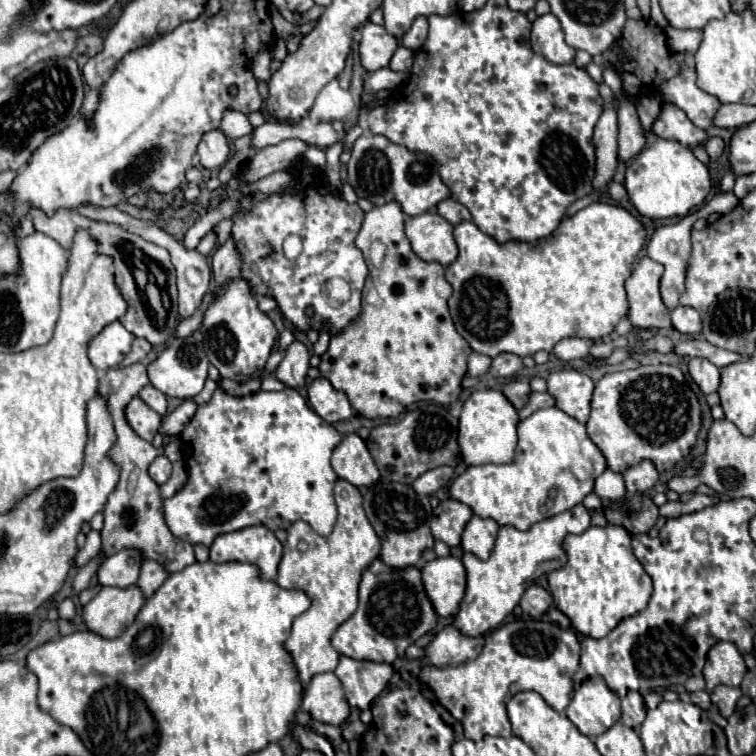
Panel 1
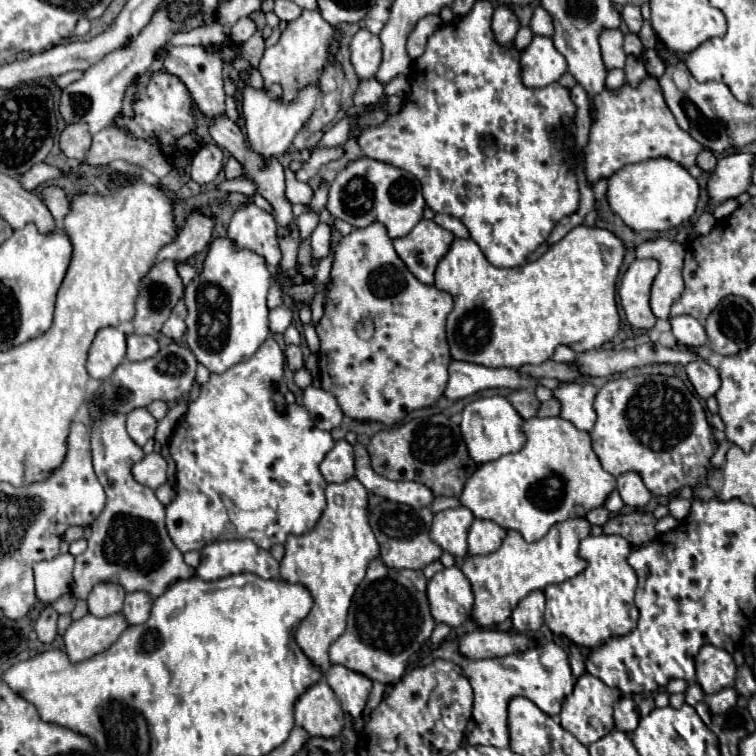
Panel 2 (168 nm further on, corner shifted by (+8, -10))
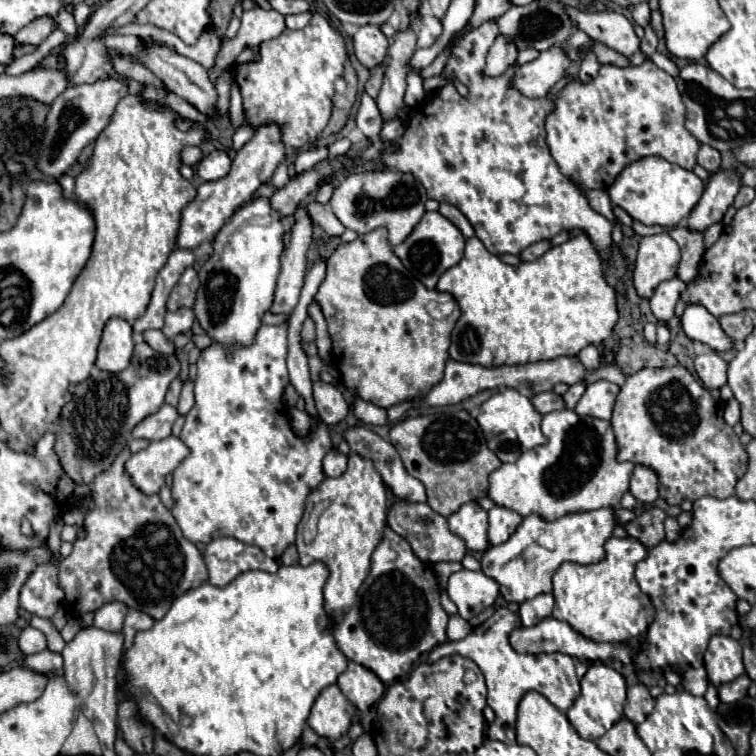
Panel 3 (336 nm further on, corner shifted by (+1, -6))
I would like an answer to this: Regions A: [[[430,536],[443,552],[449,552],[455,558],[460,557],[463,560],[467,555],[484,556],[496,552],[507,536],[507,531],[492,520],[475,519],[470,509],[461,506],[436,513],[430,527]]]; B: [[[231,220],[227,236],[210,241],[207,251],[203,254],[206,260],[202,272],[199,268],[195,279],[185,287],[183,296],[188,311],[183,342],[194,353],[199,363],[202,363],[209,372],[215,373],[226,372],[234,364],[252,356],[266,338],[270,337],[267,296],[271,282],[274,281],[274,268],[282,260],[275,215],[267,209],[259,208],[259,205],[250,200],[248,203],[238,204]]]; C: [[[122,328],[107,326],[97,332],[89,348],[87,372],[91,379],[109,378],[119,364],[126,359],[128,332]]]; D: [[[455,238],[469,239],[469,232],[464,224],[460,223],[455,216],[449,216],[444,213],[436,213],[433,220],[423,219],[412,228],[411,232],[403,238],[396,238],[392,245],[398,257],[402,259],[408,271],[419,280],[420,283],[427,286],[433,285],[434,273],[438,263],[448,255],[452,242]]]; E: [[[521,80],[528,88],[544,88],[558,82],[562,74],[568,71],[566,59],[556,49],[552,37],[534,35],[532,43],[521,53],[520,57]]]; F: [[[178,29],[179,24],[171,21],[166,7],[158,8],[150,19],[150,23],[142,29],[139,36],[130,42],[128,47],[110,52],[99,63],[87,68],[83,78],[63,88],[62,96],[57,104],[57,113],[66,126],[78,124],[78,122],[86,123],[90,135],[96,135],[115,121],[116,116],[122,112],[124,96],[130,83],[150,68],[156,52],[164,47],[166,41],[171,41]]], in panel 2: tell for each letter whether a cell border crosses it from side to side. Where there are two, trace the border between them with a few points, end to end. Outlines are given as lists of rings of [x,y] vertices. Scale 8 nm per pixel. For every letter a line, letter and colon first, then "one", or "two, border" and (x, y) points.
A: two, border (474, 518), (467, 531), (466, 538), (469, 554)
B: two, border (226, 236), (240, 247), (246, 247), (260, 255), (273, 270)
C: one
D: two, border (433, 220), (446, 228), (455, 237)
E: one
F: one

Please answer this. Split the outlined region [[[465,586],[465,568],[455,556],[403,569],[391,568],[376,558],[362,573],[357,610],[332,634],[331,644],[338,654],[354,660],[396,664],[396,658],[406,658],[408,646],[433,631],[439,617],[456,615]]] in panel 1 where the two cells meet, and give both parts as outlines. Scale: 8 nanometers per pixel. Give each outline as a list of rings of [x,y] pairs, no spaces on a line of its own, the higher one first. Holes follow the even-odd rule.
[[[437,557],[420,564],[424,591],[438,617],[453,617],[464,599],[466,573],[460,558]]]
[[[376,558],[362,573],[357,610],[332,634],[331,644],[338,654],[354,660],[396,664],[396,658],[406,658],[408,646],[433,631],[437,620],[422,585],[420,567],[391,568]]]

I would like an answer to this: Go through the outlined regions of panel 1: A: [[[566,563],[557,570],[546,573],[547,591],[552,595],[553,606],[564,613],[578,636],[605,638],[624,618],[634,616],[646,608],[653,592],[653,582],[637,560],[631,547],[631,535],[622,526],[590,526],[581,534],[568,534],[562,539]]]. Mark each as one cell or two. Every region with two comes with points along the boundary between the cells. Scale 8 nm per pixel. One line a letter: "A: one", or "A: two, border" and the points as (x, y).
A: one

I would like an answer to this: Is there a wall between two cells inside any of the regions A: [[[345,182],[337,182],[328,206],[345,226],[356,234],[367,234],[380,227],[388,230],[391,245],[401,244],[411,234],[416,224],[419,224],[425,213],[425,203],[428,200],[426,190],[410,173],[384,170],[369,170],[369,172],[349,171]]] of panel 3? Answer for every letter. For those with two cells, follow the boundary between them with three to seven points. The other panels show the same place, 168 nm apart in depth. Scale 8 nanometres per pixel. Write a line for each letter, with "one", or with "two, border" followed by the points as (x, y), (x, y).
A: one

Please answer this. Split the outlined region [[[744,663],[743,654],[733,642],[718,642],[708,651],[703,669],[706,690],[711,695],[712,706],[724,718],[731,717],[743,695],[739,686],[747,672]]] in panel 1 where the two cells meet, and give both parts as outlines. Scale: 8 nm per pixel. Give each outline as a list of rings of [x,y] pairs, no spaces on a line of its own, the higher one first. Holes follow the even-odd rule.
[[[721,641],[712,646],[703,669],[708,693],[718,685],[739,687],[747,672],[744,663],[743,654],[733,642]]]
[[[718,685],[711,695],[711,703],[724,718],[730,718],[734,713],[736,703],[743,695],[739,687]]]

